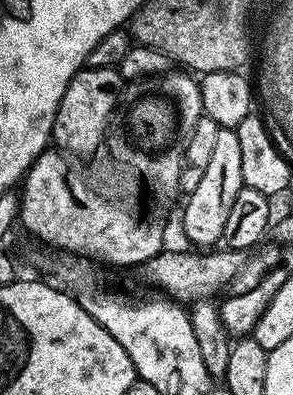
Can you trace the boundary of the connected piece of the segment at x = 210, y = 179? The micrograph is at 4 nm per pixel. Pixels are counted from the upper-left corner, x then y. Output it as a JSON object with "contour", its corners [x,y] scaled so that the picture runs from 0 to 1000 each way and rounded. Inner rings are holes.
{"contour":[[[751,322],[741,329],[724,397],[672,481],[645,489],[635,499],[638,519],[625,527],[625,587],[652,615],[642,620],[679,633],[730,630],[758,610],[782,532],[809,491],[833,476],[823,451],[823,370],[809,362],[809,339],[795,324]]]}

